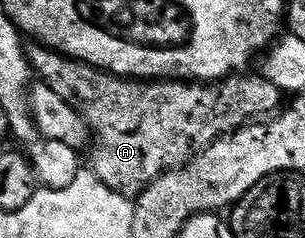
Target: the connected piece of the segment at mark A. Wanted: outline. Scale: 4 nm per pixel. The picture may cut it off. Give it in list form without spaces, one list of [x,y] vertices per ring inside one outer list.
[[[40,43],[30,44],[27,49],[27,56],[36,76],[38,73],[41,76],[38,78],[44,84],[49,85],[50,90],[55,91],[60,98],[65,99],[71,107],[77,109],[83,120],[89,125],[92,136],[95,138],[91,145],[91,150],[93,149],[92,173],[103,183],[107,183],[107,187],[111,187],[111,191],[130,199],[136,199],[151,182],[162,177],[164,173],[170,173],[173,169],[180,169],[181,166],[189,164],[198,153],[204,152],[205,149],[215,144],[219,138],[225,137],[228,133],[234,133],[236,129],[244,129],[246,125],[256,122],[258,119],[265,119],[276,114],[283,105],[283,101],[281,102],[283,100],[281,89],[275,87],[275,83],[268,81],[264,75],[257,74],[256,77],[253,71],[245,71],[240,75],[230,75],[225,80],[216,83],[202,83],[188,79],[134,79],[131,77],[116,77],[114,73],[106,73],[105,70],[97,69],[94,65],[85,65],[82,61],[74,61],[72,57],[66,57],[65,54],[57,52],[56,49],[46,49]]]

